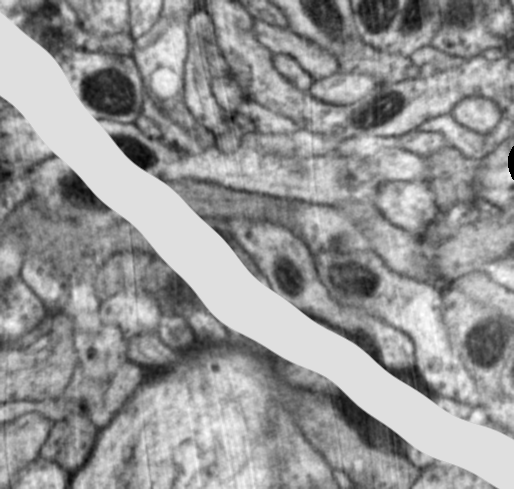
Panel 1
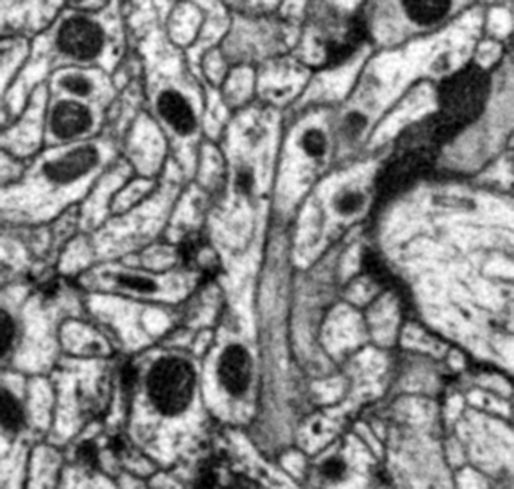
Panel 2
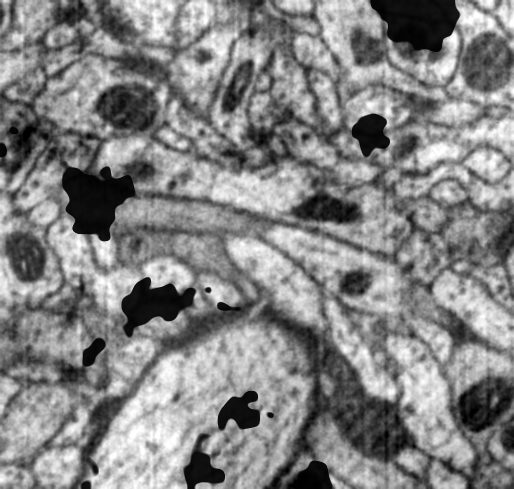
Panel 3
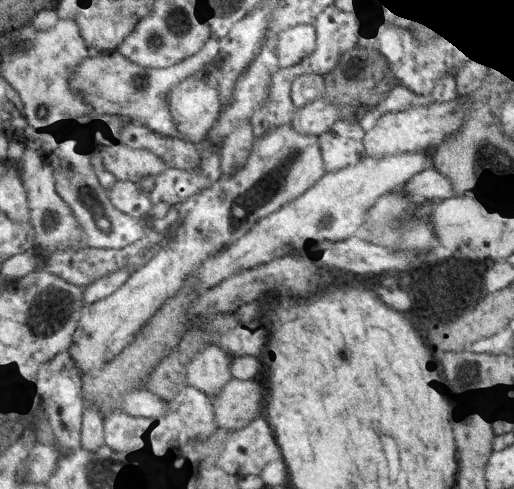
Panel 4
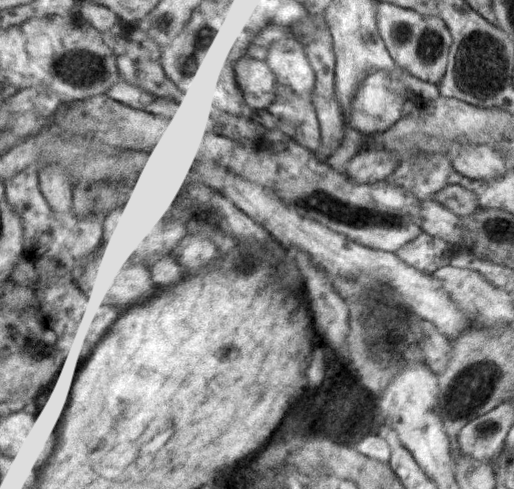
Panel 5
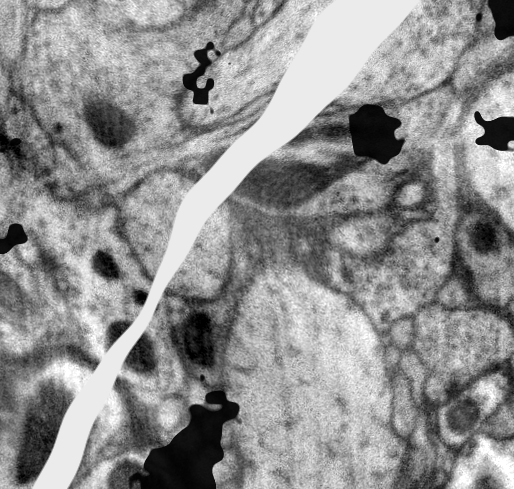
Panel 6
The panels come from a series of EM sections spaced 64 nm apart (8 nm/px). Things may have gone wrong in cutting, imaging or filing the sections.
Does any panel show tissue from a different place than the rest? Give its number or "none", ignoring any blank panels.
6

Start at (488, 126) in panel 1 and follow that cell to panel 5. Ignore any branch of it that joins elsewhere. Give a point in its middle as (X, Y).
(481, 162)

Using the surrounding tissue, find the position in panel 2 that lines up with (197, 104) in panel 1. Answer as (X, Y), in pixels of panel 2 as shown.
(174, 290)

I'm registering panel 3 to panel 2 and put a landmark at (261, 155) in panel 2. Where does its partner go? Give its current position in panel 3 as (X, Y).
(348, 226)

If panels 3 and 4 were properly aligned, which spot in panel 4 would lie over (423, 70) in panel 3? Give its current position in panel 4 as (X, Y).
(186, 45)

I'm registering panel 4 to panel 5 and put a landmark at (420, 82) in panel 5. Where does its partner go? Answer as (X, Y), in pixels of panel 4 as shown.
(202, 51)

